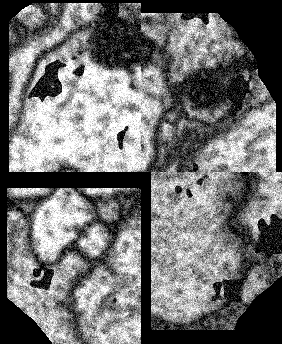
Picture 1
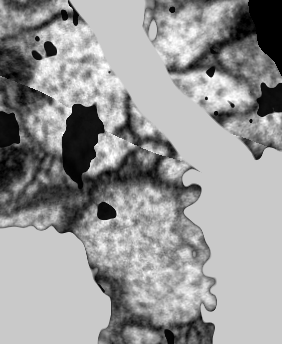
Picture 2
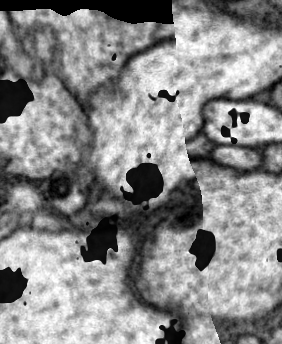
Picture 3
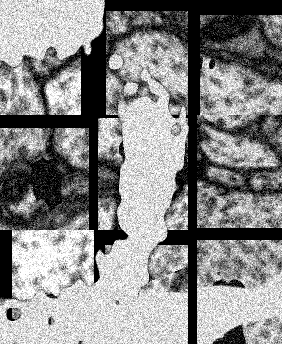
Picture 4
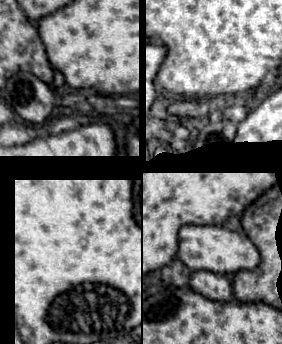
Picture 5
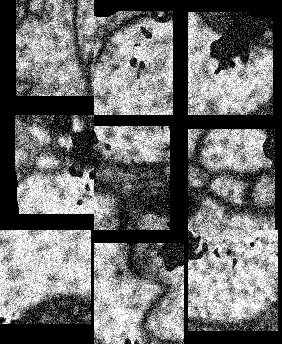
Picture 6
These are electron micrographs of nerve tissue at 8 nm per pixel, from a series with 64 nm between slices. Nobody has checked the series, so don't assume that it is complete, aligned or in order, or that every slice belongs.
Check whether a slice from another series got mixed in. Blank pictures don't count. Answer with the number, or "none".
none

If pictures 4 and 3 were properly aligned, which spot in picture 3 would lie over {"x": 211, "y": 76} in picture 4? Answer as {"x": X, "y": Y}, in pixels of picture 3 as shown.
{"x": 227, "y": 33}

